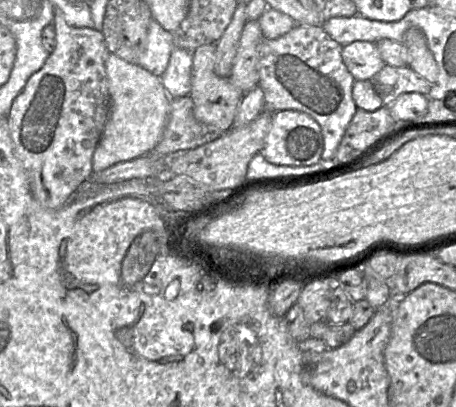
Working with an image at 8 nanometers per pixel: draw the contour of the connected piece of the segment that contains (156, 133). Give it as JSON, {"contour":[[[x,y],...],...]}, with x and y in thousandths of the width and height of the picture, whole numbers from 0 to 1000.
{"contour":[[[239,130],[230,152],[241,273],[204,376],[204,425],[257,400],[294,393],[336,373],[364,312],[375,243],[353,194],[316,167]]]}

